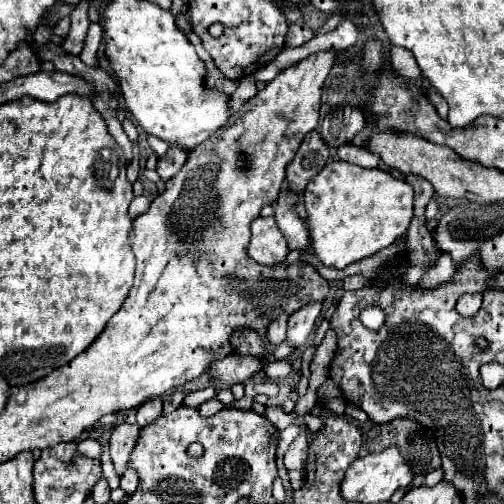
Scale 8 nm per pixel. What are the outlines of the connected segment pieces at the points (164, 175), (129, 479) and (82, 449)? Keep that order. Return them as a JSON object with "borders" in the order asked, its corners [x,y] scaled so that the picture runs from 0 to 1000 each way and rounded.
{"borders":[[[[337,292],[337,296],[329,300],[329,308],[321,308],[321,312],[313,315],[310,343],[317,347],[317,355],[329,359],[333,351],[345,351],[345,347],[361,335],[369,312],[373,312],[369,300],[357,300],[353,292]]],[[[254,931],[246,942],[242,942],[242,954],[238,954],[238,970],[250,978],[250,982],[262,982],[274,966],[274,942],[270,935]]],[[[181,869],[165,873],[163,879],[155,879],[155,899],[159,903],[173,903],[173,907],[192,911],[198,909],[198,895],[202,895],[198,891],[198,879]]]]}

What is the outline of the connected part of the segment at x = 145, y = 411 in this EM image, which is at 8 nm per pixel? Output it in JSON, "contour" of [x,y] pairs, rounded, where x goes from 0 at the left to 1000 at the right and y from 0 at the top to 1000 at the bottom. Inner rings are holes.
{"contour":[[[310,788],[310,792],[294,792],[290,800],[282,800],[270,815],[270,839],[278,847],[290,847],[294,839],[310,835],[310,827],[321,823],[321,792]]]}

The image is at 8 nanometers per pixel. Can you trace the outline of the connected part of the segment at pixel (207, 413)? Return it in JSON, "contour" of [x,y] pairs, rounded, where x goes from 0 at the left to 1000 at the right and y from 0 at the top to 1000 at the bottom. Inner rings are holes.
{"contour":[[[425,788],[425,792],[405,796],[405,800],[397,804],[397,823],[401,823],[401,827],[421,827],[421,823],[429,823],[429,819],[440,815],[440,812],[444,812],[444,800]]]}

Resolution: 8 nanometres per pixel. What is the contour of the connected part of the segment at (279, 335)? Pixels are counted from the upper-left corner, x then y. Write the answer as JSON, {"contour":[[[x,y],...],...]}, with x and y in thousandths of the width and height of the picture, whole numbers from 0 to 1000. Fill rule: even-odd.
{"contour":[[[556,621],[536,645],[532,645],[532,669],[540,685],[556,685],[567,673],[567,641],[571,641],[571,621]]]}

